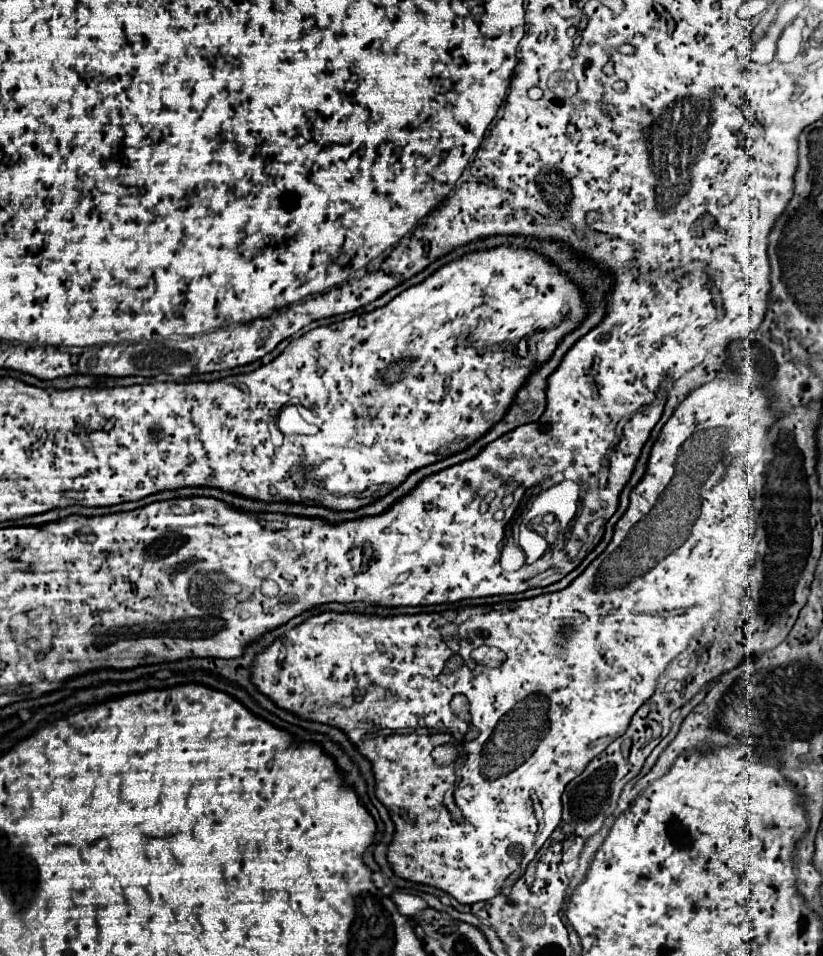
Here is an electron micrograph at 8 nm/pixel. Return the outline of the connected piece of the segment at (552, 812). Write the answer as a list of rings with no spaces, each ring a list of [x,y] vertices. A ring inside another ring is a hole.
[[[715,379],[715,381],[711,381],[711,383],[705,383],[705,385],[701,385],[701,387],[697,387],[697,389],[695,389],[695,391],[691,391],[691,393],[689,393],[689,395],[687,395],[687,397],[685,397],[685,401],[681,401],[681,403],[679,403],[679,407],[677,407],[677,409],[675,409],[675,411],[673,411],[673,415],[671,415],[671,417],[669,417],[669,421],[667,421],[667,423],[665,423],[665,425],[663,425],[663,429],[661,429],[661,433],[659,433],[659,437],[657,437],[657,441],[655,441],[655,445],[653,445],[653,449],[651,449],[651,455],[649,455],[649,461],[647,461],[647,471],[645,471],[645,475],[643,475],[643,479],[641,479],[641,481],[639,481],[639,483],[637,483],[637,487],[633,487],[633,491],[631,491],[631,497],[629,497],[629,507],[627,507],[627,511],[625,511],[625,513],[623,513],[623,517],[621,517],[621,519],[619,519],[619,521],[617,521],[617,525],[615,525],[615,533],[613,533],[613,539],[611,539],[611,543],[609,543],[609,545],[607,545],[607,547],[605,547],[605,551],[603,551],[603,553],[601,553],[601,557],[597,557],[597,559],[595,559],[595,561],[593,561],[593,563],[591,563],[591,565],[589,565],[589,567],[587,567],[587,569],[585,569],[585,571],[583,571],[583,575],[581,575],[581,577],[577,577],[577,579],[575,579],[575,581],[573,581],[573,583],[571,583],[571,585],[569,585],[569,587],[567,587],[567,589],[565,589],[565,591],[555,591],[555,592],[553,592],[553,593],[543,593],[543,594],[542,594],[542,595],[537,595],[537,597],[531,597],[531,599],[523,599],[523,601],[513,601],[513,603],[501,603],[501,605],[495,605],[495,607],[491,607],[491,611],[485,611],[485,613],[481,613],[481,615],[474,615],[474,616],[472,616],[472,618],[470,618],[470,619],[469,619],[469,620],[468,620],[468,621],[466,621],[466,622],[465,622],[465,623],[463,623],[463,624],[462,624],[462,625],[461,625],[461,627],[460,627],[460,628],[459,628],[459,636],[460,636],[460,639],[461,639],[461,643],[460,643],[460,650],[459,650],[459,654],[460,654],[460,655],[461,655],[461,657],[462,657],[462,658],[463,658],[463,660],[468,660],[468,659],[470,659],[470,658],[471,658],[471,652],[472,652],[472,651],[473,651],[473,650],[474,650],[474,649],[476,649],[476,648],[478,648],[478,647],[480,647],[480,646],[482,646],[482,645],[487,645],[487,646],[493,646],[493,647],[499,647],[499,649],[501,649],[501,651],[505,651],[505,655],[507,655],[507,659],[505,659],[505,661],[503,661],[503,665],[501,665],[501,667],[497,667],[497,669],[487,669],[487,667],[483,667],[483,665],[475,665],[475,667],[473,667],[473,669],[469,669],[469,671],[471,671],[471,673],[453,673],[453,675],[445,675],[445,673],[443,673],[443,663],[445,663],[445,661],[447,661],[447,659],[449,659],[449,653],[451,653],[451,649],[449,649],[449,647],[447,647],[447,643],[445,643],[445,641],[443,641],[443,635],[441,635],[441,627],[443,627],[443,625],[445,625],[445,623],[449,623],[449,621],[453,621],[453,619],[455,619],[455,611],[449,611],[449,613],[441,613],[441,615],[439,615],[439,613],[419,613],[419,615],[393,615],[393,617],[375,617],[375,615],[347,615],[347,613],[345,613],[345,615],[339,615],[339,613],[321,613],[321,615],[315,615],[315,617],[311,617],[311,619],[307,619],[307,621],[303,621],[303,623],[301,623],[301,625],[299,625],[299,627],[295,627],[295,629],[293,629],[293,631],[289,631],[289,633],[287,633],[287,635],[285,635],[285,637],[283,637],[283,639],[277,639],[277,641],[275,641],[275,643],[273,643],[273,645],[271,645],[271,647],[269,647],[269,649],[265,649],[265,651],[263,651],[263,653],[261,653],[261,655],[259,655],[259,657],[257,657],[257,659],[255,659],[255,663],[253,663],[253,667],[251,667],[251,673],[253,673],[253,683],[255,683],[255,685],[257,685],[257,689],[259,689],[259,691],[261,691],[261,693],[265,693],[265,695],[267,695],[267,697],[269,697],[269,699],[271,699],[271,701],[275,701],[275,703],[277,703],[277,705],[279,705],[279,707],[281,707],[281,709],[289,709],[289,711],[291,711],[291,713],[295,713],[295,715],[299,715],[299,717],[303,717],[303,719],[311,719],[311,721],[319,721],[319,723],[329,723],[329,725],[335,725],[335,727],[339,727],[339,729],[343,729],[343,731],[345,731],[345,733],[347,733],[347,735],[349,735],[349,739],[351,739],[351,741],[353,741],[353,743],[355,743],[355,745],[357,745],[357,747],[359,747],[359,751],[361,751],[361,753],[363,753],[363,755],[365,755],[365,757],[367,757],[367,759],[369,759],[369,761],[371,761],[371,763],[373,763],[373,773],[375,773],[375,781],[377,781],[377,799],[379,799],[379,801],[381,801],[381,803],[383,803],[383,805],[385,805],[385,807],[387,807],[387,811],[389,811],[389,815],[391,815],[391,819],[393,819],[393,823],[395,823],[395,837],[393,837],[393,843],[391,843],[391,845],[389,845],[389,851],[387,851],[387,859],[389,859],[389,863],[391,863],[391,867],[393,867],[393,871],[395,871],[395,875],[399,875],[399,877],[403,877],[403,879],[409,879],[409,881],[415,881],[415,883],[423,883],[423,885],[431,885],[431,887],[437,887],[437,889],[443,889],[443,891],[447,891],[447,893],[449,893],[449,895],[453,895],[453,897],[455,897],[455,899],[457,899],[457,901],[459,901],[459,903],[467,903],[467,905],[473,905],[473,903],[477,903],[477,901],[487,901],[487,899],[491,899],[491,897],[495,897],[495,895],[499,895],[499,893],[501,893],[501,889],[503,889],[503,887],[505,887],[505,885],[507,885],[507,879],[509,879],[509,887],[511,887],[511,885],[513,885],[513,883],[515,883],[515,881],[517,881],[517,879],[519,879],[519,877],[521,877],[521,875],[523,875],[523,871],[525,871],[525,867],[527,867],[527,865],[529,865],[529,863],[531,863],[531,861],[533,861],[533,857],[535,857],[535,855],[537,855],[537,851],[539,851],[539,849],[541,849],[541,847],[543,847],[543,843],[545,843],[545,841],[547,841],[547,839],[549,839],[549,835],[551,835],[551,833],[553,833],[553,829],[555,829],[555,827],[557,827],[557,825],[559,825],[559,821],[561,821],[561,795],[563,795],[563,791],[565,791],[565,785],[567,785],[567,783],[569,783],[569,781],[571,781],[571,779],[575,779],[575,777],[577,777],[577,775],[579,775],[579,773],[581,773],[581,771],[583,771],[583,769],[585,769],[585,765],[587,765],[587,763],[589,763],[589,761],[591,761],[591,759],[593,759],[593,757],[597,757],[597,755],[599,755],[599,753],[601,753],[601,751],[603,751],[603,749],[605,749],[605,747],[607,747],[607,745],[609,745],[609,743],[611,743],[611,741],[613,741],[613,739],[617,739],[617,737],[619,737],[619,735],[623,735],[623,733],[625,733],[625,729],[627,729],[627,725],[629,725],[629,719],[631,719],[631,717],[633,717],[633,713],[635,713],[635,711],[637,711],[637,709],[639,709],[639,707],[641,707],[641,705],[643,705],[643,703],[645,703],[645,701],[647,701],[647,699],[649,699],[649,697],[651,697],[651,695],[653,695],[653,691],[655,691],[655,681],[657,681],[657,679],[659,679],[659,675],[661,675],[661,673],[663,673],[663,671],[665,671],[665,667],[667,667],[667,663],[669,663],[669,661],[671,661],[671,659],[675,659],[675,657],[677,657],[677,655],[679,655],[679,653],[681,653],[681,651],[683,651],[683,649],[685,649],[685,647],[687,647],[687,643],[689,643],[689,639],[691,639],[691,635],[693,635],[693,633],[695,633],[695,631],[697,631],[697,629],[701,629],[701,625],[703,625],[703,621],[707,621],[707,619],[709,619],[709,617],[711,617],[711,615],[713,615],[713,611],[715,611],[715,609],[717,609],[717,603],[719,603],[719,595],[721,595],[721,591],[723,591],[723,577],[725,577],[725,573],[727,573],[727,569],[729,569],[729,565],[731,565],[731,559],[735,559],[735,555],[737,555],[737,551],[739,551],[739,547],[741,547],[741,545],[737,545],[737,543],[743,543],[743,539],[745,539],[745,535],[751,535],[751,531],[753,531],[753,521],[751,521],[751,515],[749,515],[749,509],[751,509],[751,483],[749,483],[749,479],[747,479],[747,471],[745,471],[745,457],[743,457],[743,451],[745,451],[745,439],[743,439],[743,437],[747,437],[747,433],[765,433],[765,431],[767,431],[767,429],[769,429],[769,425],[771,425],[771,423],[773,423],[773,419],[775,419],[775,417],[773,417],[773,413],[771,413],[771,411],[769,411],[769,409],[767,409],[767,403],[769,403],[769,399],[767,399],[767,395],[765,395],[765,393],[763,393],[763,391],[761,391],[761,389],[757,389],[757,387],[755,387],[755,385],[751,385],[751,383],[743,383],[743,381],[719,381],[719,379]],[[455,693],[465,693],[465,695],[467,695],[467,699],[469,699],[469,705],[471,705],[471,721],[469,721],[469,723],[465,723],[465,721],[461,721],[461,719],[457,719],[457,717],[455,717],[455,715],[453,715],[453,711],[451,711],[451,709],[449,709],[449,701],[451,701],[451,697],[453,697],[453,695],[455,695]],[[471,729],[477,729],[477,731],[479,731],[479,735],[477,735],[477,737],[475,737],[475,739],[471,739],[471,741],[467,741],[467,739],[465,739],[465,735],[467,735],[467,733],[469,733],[469,731],[471,731]],[[451,741],[457,741],[457,743],[463,743],[463,745],[461,745],[461,747],[463,747],[463,751],[461,751],[461,761],[459,761],[459,763],[455,763],[455,765],[447,765],[447,767],[439,767],[439,765],[435,765],[435,763],[433,763],[433,759],[431,759],[431,755],[429,755],[429,753],[431,753],[431,751],[433,751],[433,749],[435,749],[435,747],[437,747],[437,745],[441,745],[441,743],[451,743]],[[455,783],[457,783],[457,785],[461,785],[461,789],[455,789],[455,793],[453,793],[453,799],[455,799],[455,805],[457,805],[457,807],[459,807],[459,809],[461,809],[461,811],[463,811],[463,819],[461,819],[461,821],[459,821],[459,819],[455,819],[455,815],[453,815],[453,813],[451,813],[451,811],[449,811],[449,807],[447,807],[447,805],[445,805],[445,793],[447,793],[447,791],[449,791],[449,789],[451,789],[451,787],[453,787],[453,785],[455,785]],[[531,791],[533,791],[533,793],[535,793],[535,795],[537,795],[537,799],[539,799],[539,803],[541,803],[541,807],[543,807],[543,817],[537,817],[537,809],[535,809],[535,805],[533,805],[533,799],[531,799]]]

